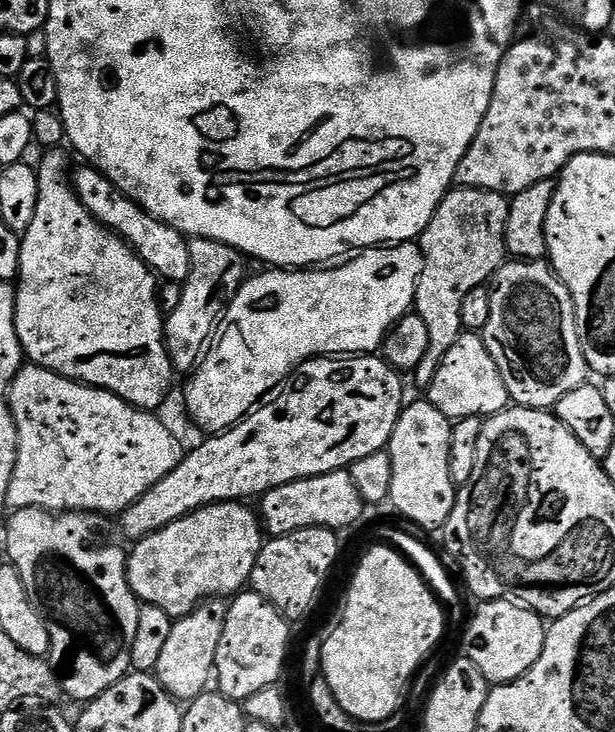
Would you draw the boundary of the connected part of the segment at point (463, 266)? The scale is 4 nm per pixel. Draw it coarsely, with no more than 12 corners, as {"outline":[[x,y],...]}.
{"outline":[[453,187],[418,237],[432,385],[462,302],[506,263],[509,197]]}

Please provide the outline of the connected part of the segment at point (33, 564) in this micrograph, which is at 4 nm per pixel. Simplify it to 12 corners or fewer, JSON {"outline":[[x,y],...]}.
{"outline":[[18,508],[7,559],[65,697],[129,675],[142,607],[107,515]]}

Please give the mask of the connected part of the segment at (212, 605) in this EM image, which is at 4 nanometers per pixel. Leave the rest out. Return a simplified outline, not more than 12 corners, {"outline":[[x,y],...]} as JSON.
{"outline":[[228,604],[181,616],[154,675],[177,702],[209,691]]}

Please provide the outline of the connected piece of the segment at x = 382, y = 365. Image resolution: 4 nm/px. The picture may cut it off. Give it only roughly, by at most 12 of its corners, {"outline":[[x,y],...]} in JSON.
{"outline":[[376,354],[300,365],[119,513],[129,541],[385,451]]}

